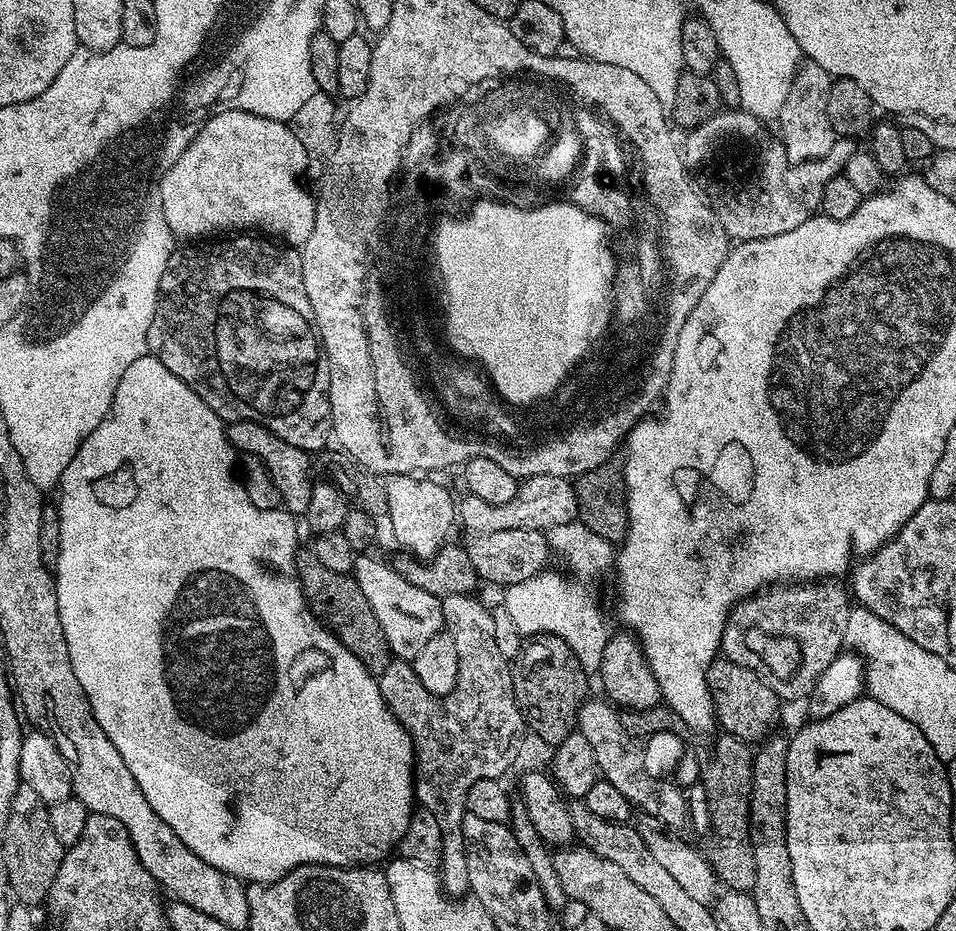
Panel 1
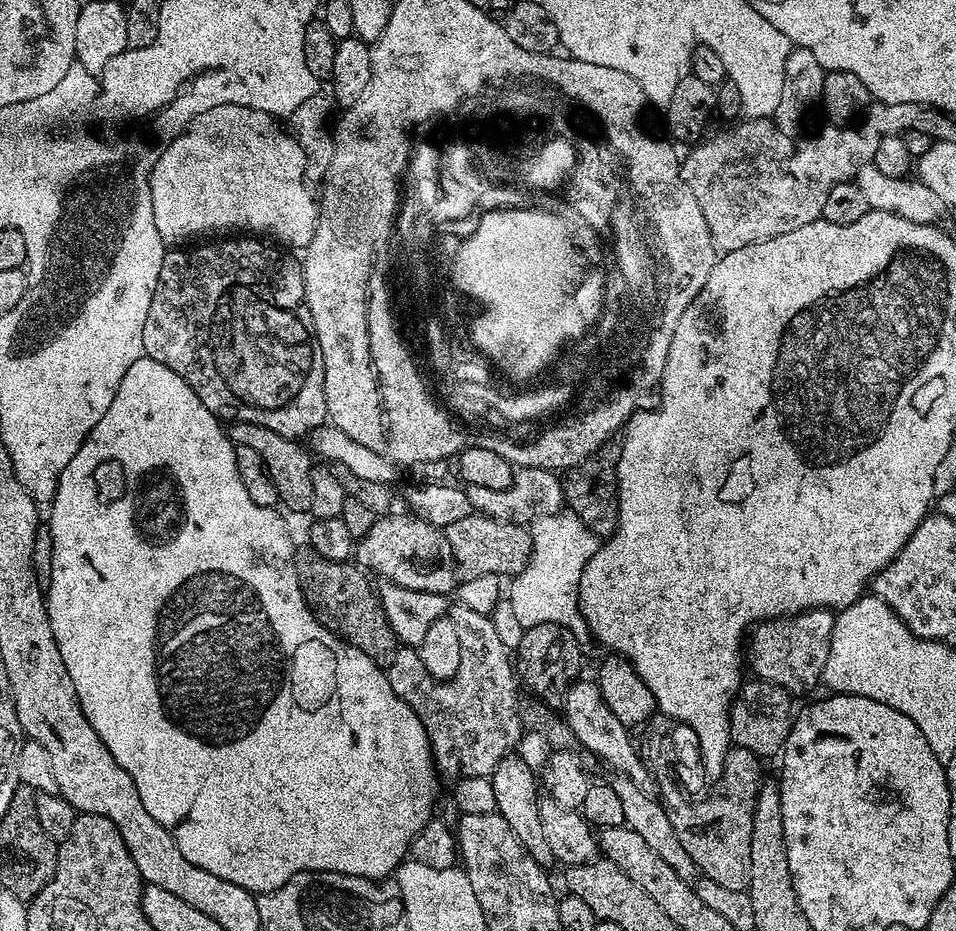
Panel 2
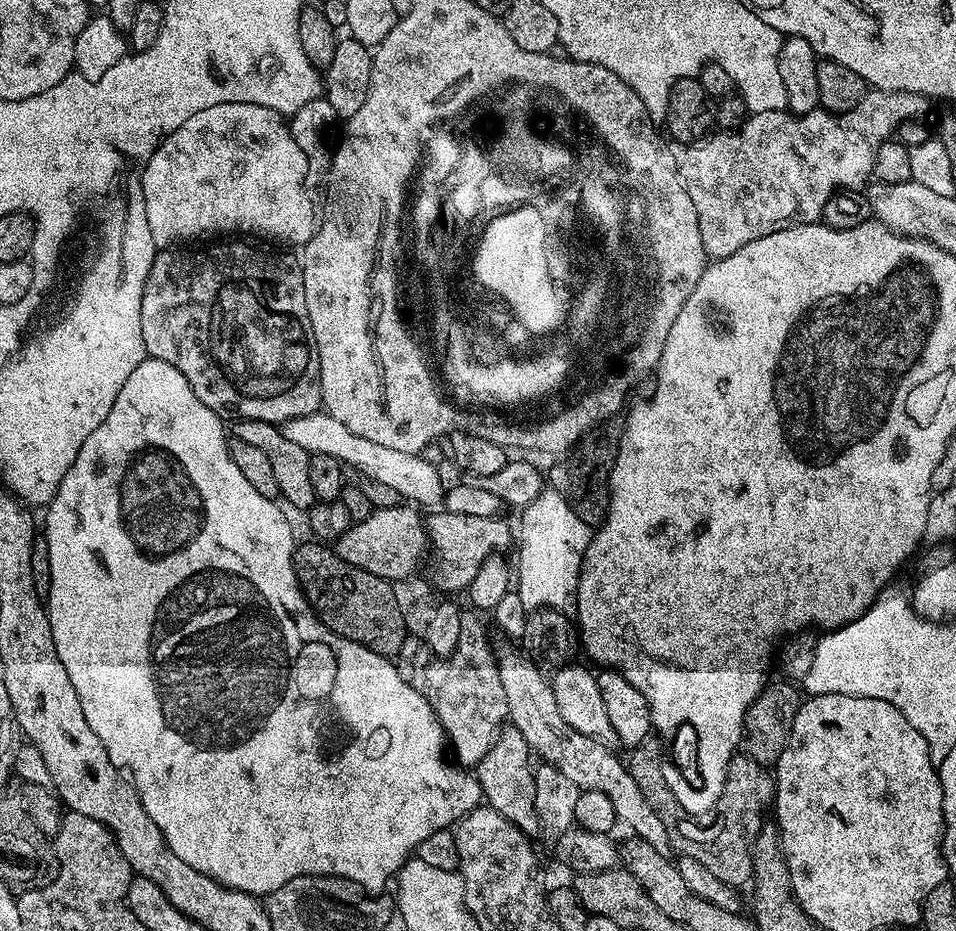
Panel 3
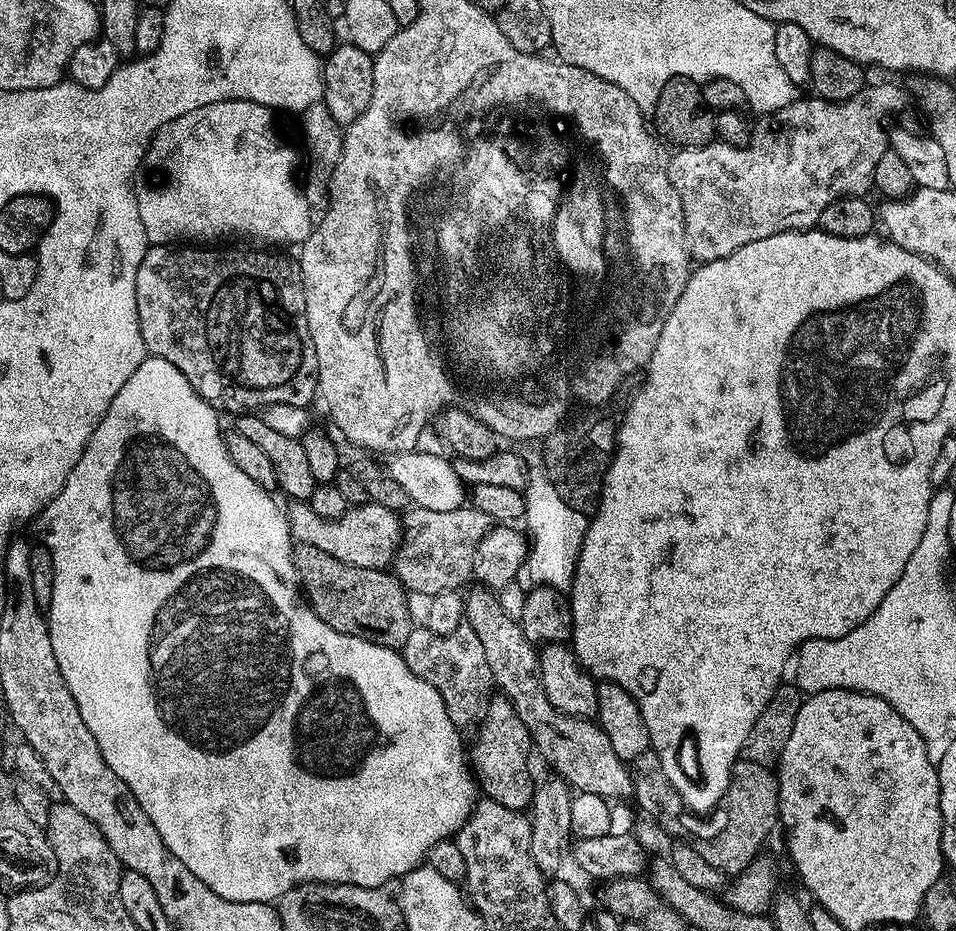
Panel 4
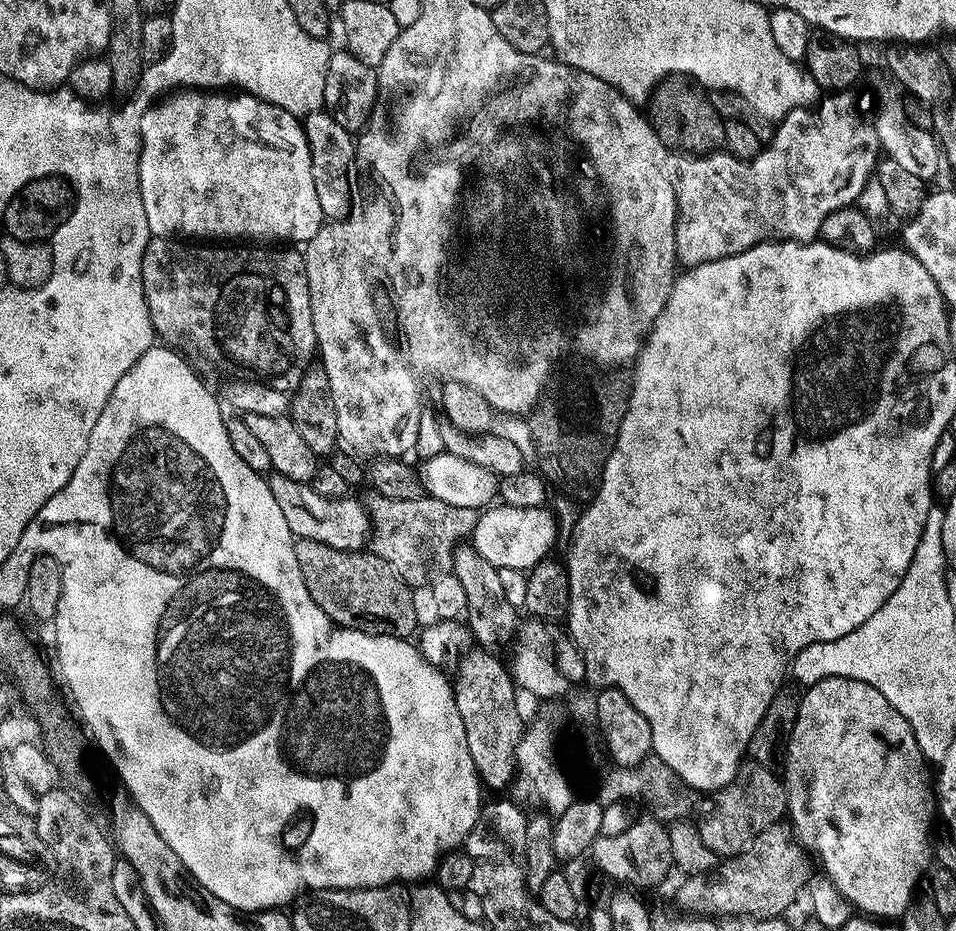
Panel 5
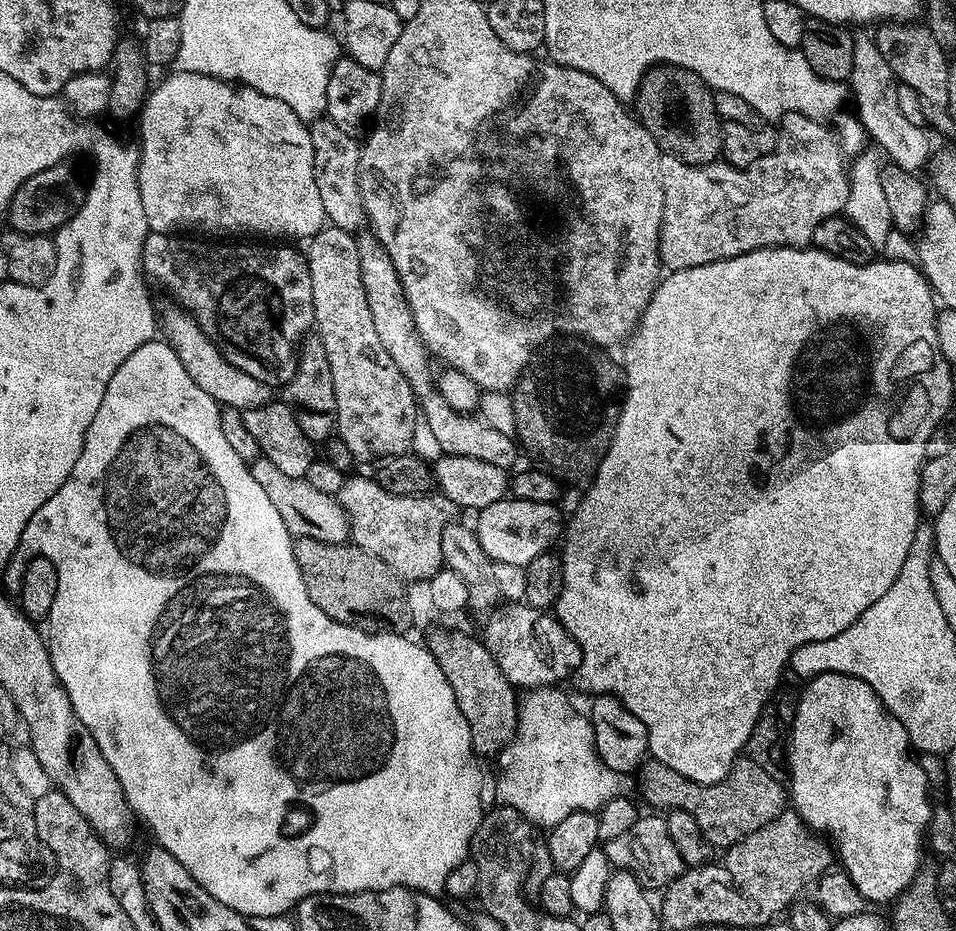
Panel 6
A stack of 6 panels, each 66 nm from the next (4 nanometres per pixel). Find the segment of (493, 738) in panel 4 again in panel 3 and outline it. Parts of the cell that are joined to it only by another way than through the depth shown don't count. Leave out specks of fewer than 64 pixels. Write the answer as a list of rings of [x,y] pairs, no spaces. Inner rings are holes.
[[[505,726],[501,728],[500,739],[490,748],[486,758],[482,758],[482,762],[475,765],[474,775],[480,784],[483,803],[498,810],[498,814],[502,814],[502,818],[506,818],[508,822],[514,822],[514,826],[518,826],[522,834],[536,838],[540,836],[540,819],[534,806],[536,773],[534,764],[528,761],[528,756],[530,757],[530,749],[526,738],[522,738],[516,728]]]

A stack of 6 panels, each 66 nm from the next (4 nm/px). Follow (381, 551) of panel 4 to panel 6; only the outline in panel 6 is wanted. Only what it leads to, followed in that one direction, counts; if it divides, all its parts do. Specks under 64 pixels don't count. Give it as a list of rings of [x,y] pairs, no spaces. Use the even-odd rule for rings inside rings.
[[[266,459],[251,461],[254,482],[262,486],[262,491],[268,495],[274,510],[282,514],[282,522],[286,522],[286,530],[293,538],[318,538],[318,542],[330,542],[331,544],[343,544],[349,539],[348,516],[340,506],[339,499],[330,494],[322,494],[322,490],[310,486],[310,482],[303,476],[290,478],[290,474],[278,470],[274,462]]]

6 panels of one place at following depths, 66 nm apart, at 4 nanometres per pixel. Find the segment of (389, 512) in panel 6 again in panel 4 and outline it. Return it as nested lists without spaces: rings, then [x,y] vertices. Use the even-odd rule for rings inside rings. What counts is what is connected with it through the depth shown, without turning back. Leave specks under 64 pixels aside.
[[[412,506],[403,513],[402,523],[403,539],[395,554],[394,575],[409,593],[417,592],[421,598],[463,589],[473,579],[475,550],[494,524],[482,510],[471,506],[445,512]]]

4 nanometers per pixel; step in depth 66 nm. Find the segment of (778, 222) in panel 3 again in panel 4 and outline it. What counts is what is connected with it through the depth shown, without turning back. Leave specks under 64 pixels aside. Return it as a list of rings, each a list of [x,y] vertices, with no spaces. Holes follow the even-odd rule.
[[[868,82],[865,83],[861,92],[854,94],[848,100],[833,102],[831,100],[821,100],[819,96],[812,94],[809,95],[809,100],[797,98],[791,104],[787,104],[786,107],[779,108],[777,112],[765,115],[761,119],[764,121],[758,126],[755,125],[751,140],[743,148],[735,148],[723,142],[713,142],[703,144],[697,148],[680,148],[673,151],[668,158],[668,177],[682,198],[689,257],[696,262],[721,260],[730,254],[734,254],[734,250],[742,250],[742,246],[750,246],[750,242],[758,242],[762,238],[770,238],[774,234],[815,229],[820,223],[822,210],[826,210],[826,206],[830,206],[832,200],[840,200],[844,196],[864,196],[867,193],[867,188],[871,189],[873,187],[874,166],[878,166],[878,158],[882,158],[882,154],[886,151],[886,128],[884,132],[884,128],[880,123],[891,112],[899,114],[909,107],[910,96],[905,89],[904,92],[896,84],[872,84],[872,82]]]

